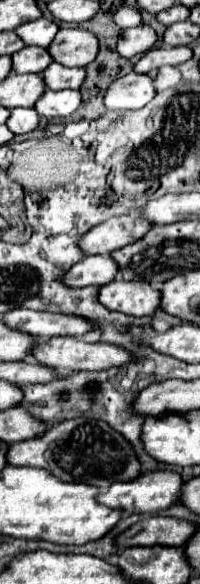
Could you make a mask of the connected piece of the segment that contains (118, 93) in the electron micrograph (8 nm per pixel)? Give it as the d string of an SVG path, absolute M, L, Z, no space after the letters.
M131 72L119 80L115 80L105 96L105 106L109 110L127 110L141 108L157 94L153 86L153 78L147 74Z

